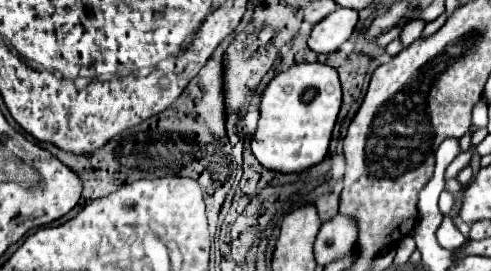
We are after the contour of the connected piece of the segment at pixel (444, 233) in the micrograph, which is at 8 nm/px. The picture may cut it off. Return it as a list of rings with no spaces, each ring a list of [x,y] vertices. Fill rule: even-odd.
[[[446,216],[444,222],[440,224],[440,228],[438,228],[438,232],[436,232],[436,240],[440,242],[442,248],[450,248],[450,250],[460,248],[460,246],[466,242],[466,238],[464,238],[464,236],[460,234],[460,230],[454,226],[454,222],[452,222],[450,216]]]

